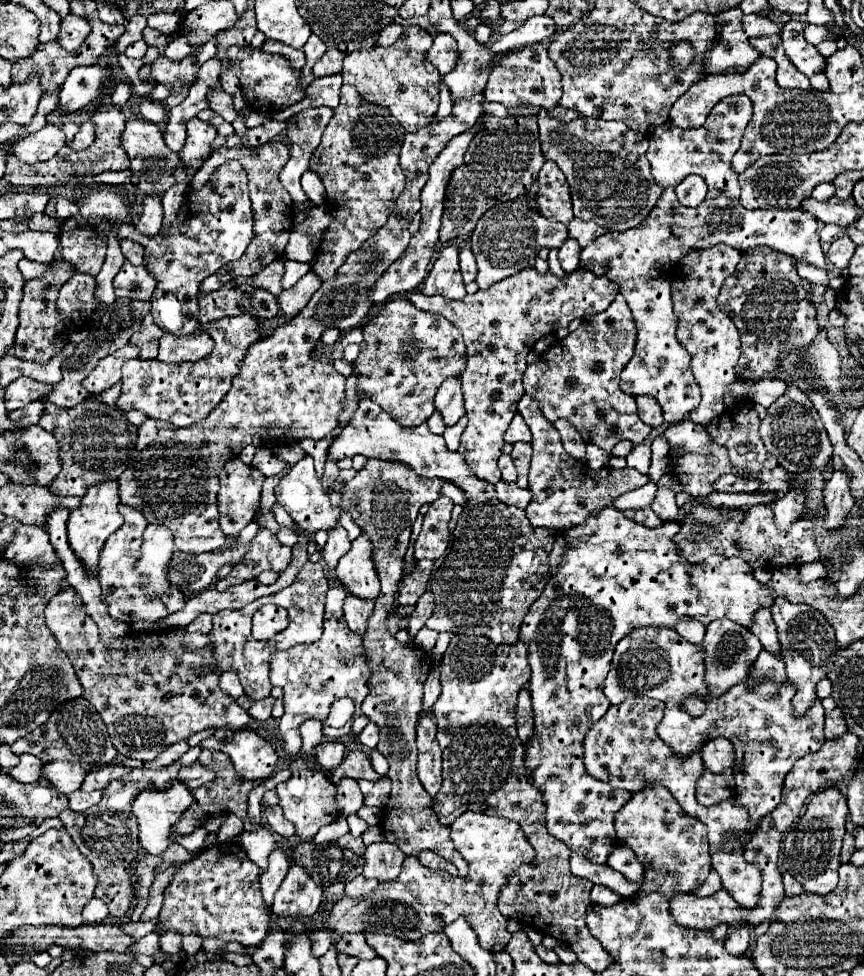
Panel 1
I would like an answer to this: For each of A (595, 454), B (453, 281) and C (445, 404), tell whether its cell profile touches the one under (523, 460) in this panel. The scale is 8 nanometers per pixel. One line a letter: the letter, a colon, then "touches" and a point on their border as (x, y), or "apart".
A: apart
B: apart
C: apart

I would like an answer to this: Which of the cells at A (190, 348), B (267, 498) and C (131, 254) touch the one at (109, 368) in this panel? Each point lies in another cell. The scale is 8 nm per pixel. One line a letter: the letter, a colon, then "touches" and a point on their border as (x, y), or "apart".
A: apart
B: apart
C: apart

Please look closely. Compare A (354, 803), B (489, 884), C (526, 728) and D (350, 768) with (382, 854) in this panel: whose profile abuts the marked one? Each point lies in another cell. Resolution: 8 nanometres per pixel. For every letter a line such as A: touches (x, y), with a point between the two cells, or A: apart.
A: apart
B: touches (397, 876)
C: apart
D: apart

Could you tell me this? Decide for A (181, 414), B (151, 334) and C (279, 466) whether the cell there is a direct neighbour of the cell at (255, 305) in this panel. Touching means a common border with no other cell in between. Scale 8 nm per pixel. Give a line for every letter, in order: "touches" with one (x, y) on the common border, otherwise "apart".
A: touches (233, 315)
B: apart
C: apart

